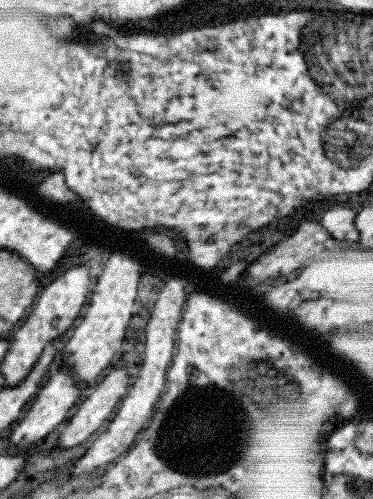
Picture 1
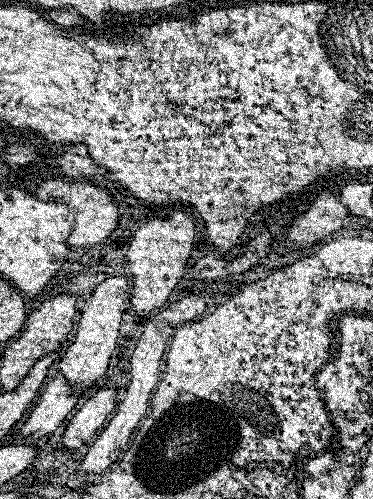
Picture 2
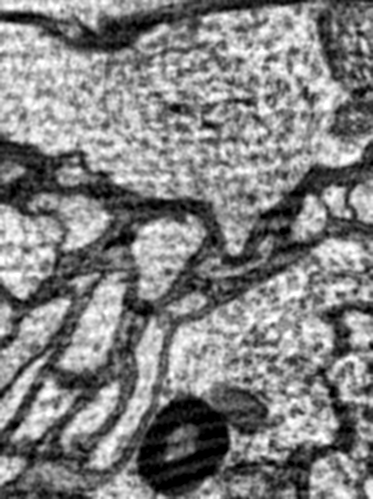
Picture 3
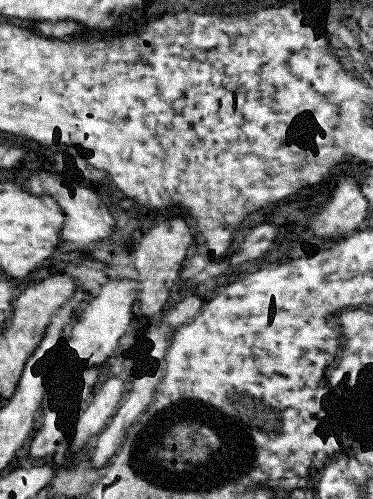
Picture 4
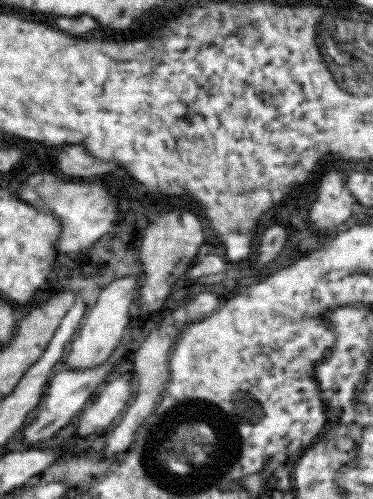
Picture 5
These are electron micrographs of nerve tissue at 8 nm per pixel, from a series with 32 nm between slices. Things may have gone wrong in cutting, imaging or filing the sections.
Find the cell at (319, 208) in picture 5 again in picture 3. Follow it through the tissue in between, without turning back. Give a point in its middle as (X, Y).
(313, 217)

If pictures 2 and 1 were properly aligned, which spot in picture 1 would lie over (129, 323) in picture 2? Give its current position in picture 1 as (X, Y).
(145, 287)

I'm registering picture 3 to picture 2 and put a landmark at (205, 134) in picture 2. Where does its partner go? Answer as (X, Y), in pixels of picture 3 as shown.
(220, 138)

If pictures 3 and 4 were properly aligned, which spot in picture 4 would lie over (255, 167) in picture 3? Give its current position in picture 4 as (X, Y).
(240, 165)

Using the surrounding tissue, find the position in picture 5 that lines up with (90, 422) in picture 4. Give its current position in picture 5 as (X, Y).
(93, 420)

